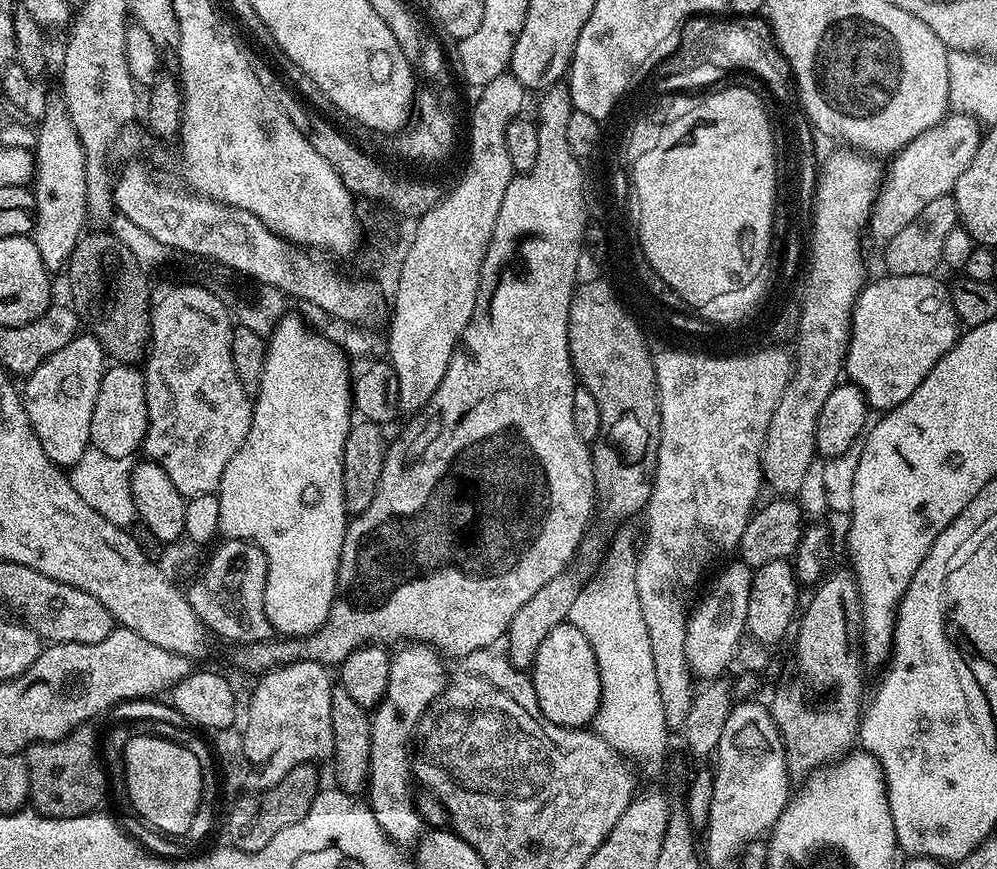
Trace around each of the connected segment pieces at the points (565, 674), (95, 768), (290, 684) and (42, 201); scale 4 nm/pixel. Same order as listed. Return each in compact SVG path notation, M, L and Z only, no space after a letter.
M567 622L550 630L550 634L542 638L530 675L538 706L550 722L563 728L584 728L595 721L600 708L600 675L596 669L594 646L590 646L582 630Z
M81 726L72 729L70 734L66 734L60 740L46 740L38 744L32 744L26 749L26 759L28 761L28 769L30 770L30 790L28 791L30 797L30 804L35 811L49 816L57 820L58 818L78 818L79 816L87 816L89 812L97 811L101 807L100 803L106 800L106 793L109 791L109 777L106 775L105 765L102 763L102 748L98 743L96 744L96 732L92 726Z
M299 659L293 664L281 664L261 675L248 700L248 721L242 724L244 749L250 771L246 776L247 787L263 790L281 782L282 778L299 764L331 761L334 750L334 722L330 718L330 694L334 680L328 677L329 669L317 660Z
M56 102L44 112L36 132L34 149L34 195L36 197L36 226L32 241L42 254L49 273L63 269L72 256L86 225L86 158L78 130L65 112L63 103Z

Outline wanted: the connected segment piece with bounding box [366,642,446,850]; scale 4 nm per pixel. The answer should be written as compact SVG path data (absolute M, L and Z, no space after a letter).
M408 642L397 647L391 653L391 657L390 682L386 682L386 694L371 713L366 803L372 809L374 818L378 818L378 826L382 826L382 830L390 837L393 844L401 850L412 850L419 844L420 837L426 831L426 825L416 809L414 787L412 788L414 756L410 749L413 747L414 737L422 721L444 693L446 672L444 676L443 662L445 661L435 648L419 642Z

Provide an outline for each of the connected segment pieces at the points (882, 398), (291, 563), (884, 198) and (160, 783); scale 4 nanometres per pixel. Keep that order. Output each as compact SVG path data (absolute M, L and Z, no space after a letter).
M884 274L881 280L865 283L852 311L852 333L848 339L848 353L844 356L844 372L847 379L860 387L869 409L896 408L934 370L938 363L962 335L962 325L952 305L949 289L931 276L894 276Z
M291 314L277 320L267 337L266 349L262 386L252 406L250 434L246 434L246 442L242 442L222 474L218 522L221 537L249 540L266 554L268 592L264 605L273 633L303 638L323 626L336 597L338 562L350 519L342 494L342 454L354 423L353 377L350 372L348 376L350 360L341 345L311 332Z
M952 112L895 153L890 160L892 165L887 165L880 192L872 206L872 216L868 219L870 236L887 242L902 230L902 226L910 226L934 198L949 195L958 182L958 174L962 174L962 170L970 166L974 154L978 154L981 139L981 121L974 116Z
M151 734L129 735L127 743L122 748L122 767L125 782L128 787L129 805L131 811L142 814L145 825L149 829L157 828L168 836L188 836L192 830L194 814L205 799L206 781L202 778L202 766L198 766L198 758L186 750L183 742L167 740Z

